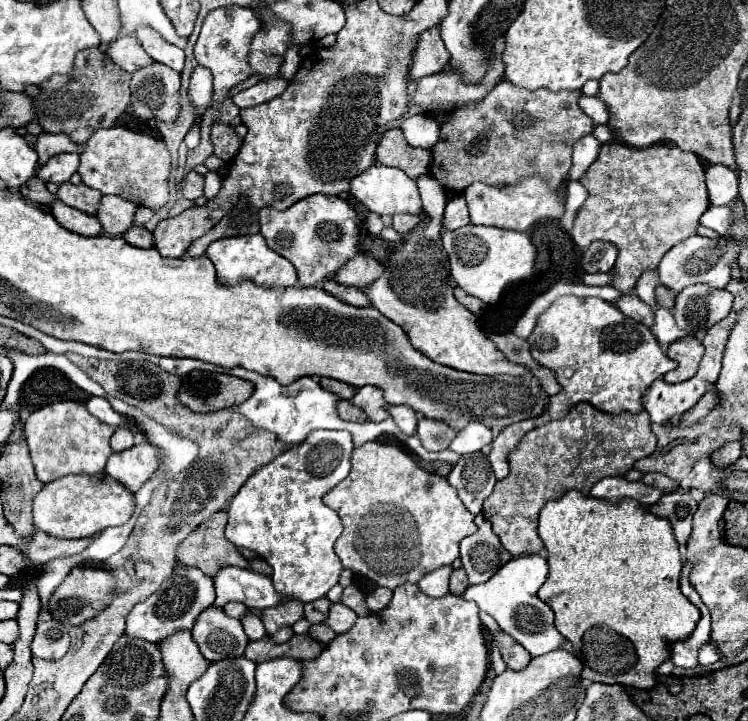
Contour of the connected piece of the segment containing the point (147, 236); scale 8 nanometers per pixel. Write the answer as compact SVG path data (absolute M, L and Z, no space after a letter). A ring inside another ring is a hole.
M130 226L130 230L124 234L124 240L132 246L138 246L138 248L152 248L154 246L154 238L144 226Z

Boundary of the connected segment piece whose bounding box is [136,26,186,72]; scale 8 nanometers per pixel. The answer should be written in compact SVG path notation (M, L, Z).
M142 26L138 32L136 32L136 38L138 42L142 44L142 48L160 64L166 64L170 66L172 70L176 72L182 72L184 70L184 60L186 60L186 54L184 50L164 42L164 38L156 36L154 30L148 30L148 26Z

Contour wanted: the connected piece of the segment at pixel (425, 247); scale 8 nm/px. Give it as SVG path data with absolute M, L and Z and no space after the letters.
M428 174L420 176L416 182L420 188L422 206L430 216L424 228L404 234L402 240L396 244L382 240L378 236L370 236L368 232L360 234L360 248L364 252L370 250L366 254L384 264L382 276L364 290L368 300L376 310L380 310L380 314L384 314L392 322L396 322L402 330L406 330L412 346L428 354L438 364L486 376L526 374L528 370L524 366L504 358L504 354L494 346L494 342L490 342L486 334L480 330L476 316L454 298L450 286L450 268L448 268L450 262L440 236L446 194L444 188Z

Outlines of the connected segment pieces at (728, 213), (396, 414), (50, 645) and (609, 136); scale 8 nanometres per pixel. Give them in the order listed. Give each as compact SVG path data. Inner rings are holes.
M710 206L708 212L700 218L702 226L716 230L720 236L728 236L728 228L732 224L732 208L728 206Z
M390 406L390 416L394 418L396 426L398 426L404 434L412 436L412 434L416 432L418 416L416 416L416 412L414 412L412 408L408 408L408 406Z
M56 620L38 622L36 636L30 644L32 656L44 658L44 660L58 660L68 652L68 648L70 648L70 636L68 636L66 624Z
M600 124L600 126L596 126L594 136L600 138L602 144L604 144L604 142L610 142L610 140L616 140L616 134L614 134L612 126L608 126L608 124Z

